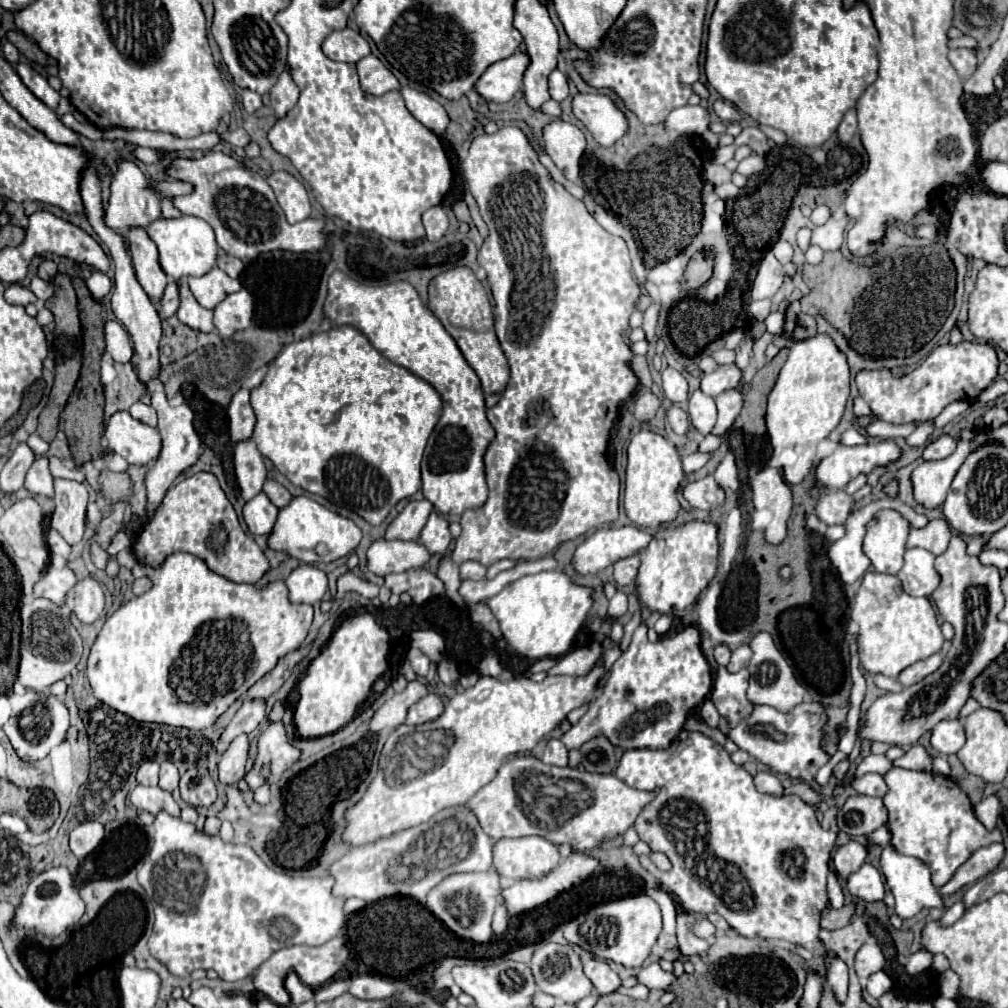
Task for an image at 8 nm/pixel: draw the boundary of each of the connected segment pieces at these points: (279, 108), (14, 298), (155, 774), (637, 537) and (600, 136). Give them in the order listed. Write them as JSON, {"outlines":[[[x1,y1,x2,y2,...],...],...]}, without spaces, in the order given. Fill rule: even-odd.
{"outlines":[[[285,70,277,84,271,88,271,106,275,110,275,118,285,118,285,114,297,104,299,98,299,88,293,82,291,74]],[[11,284,7,290,5,290,5,300,11,302,11,304,19,304,19,306,27,306,27,304,35,304,37,302,37,296,21,286,21,284]],[[145,760,139,765,136,780,143,786,156,786,159,781,159,764,155,760]],[[637,526,601,528,577,546,573,564,581,574,597,574,609,564,647,548,651,538,651,532,639,530]],[[575,94,571,110,603,148,613,146,627,132,623,112,603,94]]]}

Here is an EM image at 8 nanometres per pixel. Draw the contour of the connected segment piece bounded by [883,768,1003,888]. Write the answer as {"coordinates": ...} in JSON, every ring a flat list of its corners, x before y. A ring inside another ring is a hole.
{"coordinates":[[891,768,885,776,887,794,883,802,889,810,887,826,891,830,891,844,905,856,923,860,931,870,931,880,937,888,947,884,955,870,981,846,1003,842,1001,830,987,830,975,816,973,804,949,778,935,772,915,772,905,768]]}

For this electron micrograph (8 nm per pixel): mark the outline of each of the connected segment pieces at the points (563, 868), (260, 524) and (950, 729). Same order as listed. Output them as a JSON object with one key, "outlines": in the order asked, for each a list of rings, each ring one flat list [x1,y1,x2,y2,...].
{"outlines":[[[573,852,545,878,515,882,513,886,503,888,501,894,505,898,509,914,515,916,549,902,559,892,571,888,575,882,593,874,597,868,599,868,599,862,595,858,583,852]],[[263,492,257,494,243,508,243,518,249,526,249,532,251,534,261,534,261,536,271,534,277,514,279,514,279,508,275,504,271,504,271,500]],[[943,720,931,730,931,748,935,754,957,754,965,744,965,732,959,720]]]}

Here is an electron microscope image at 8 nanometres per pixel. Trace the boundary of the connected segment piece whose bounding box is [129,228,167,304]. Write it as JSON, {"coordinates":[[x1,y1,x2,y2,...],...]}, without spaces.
{"coordinates":[[143,228,131,230,129,246,131,246,133,268,135,268,141,288,147,292,147,296,151,298,153,304,159,304,163,290,167,286,167,276,159,266,157,246,151,242,151,238,147,236,147,232]]}

